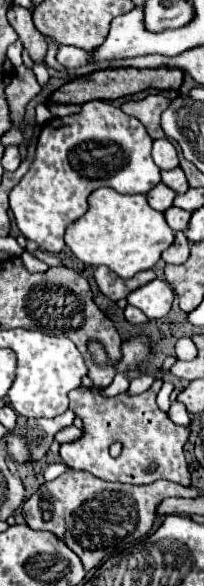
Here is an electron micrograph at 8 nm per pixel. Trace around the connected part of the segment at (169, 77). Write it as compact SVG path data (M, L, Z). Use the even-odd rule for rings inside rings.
M162 66L162 68L144 68L144 70L136 70L136 68L108 68L108 70L98 70L92 72L88 76L80 76L74 78L70 82L66 82L60 90L56 90L52 94L52 102L60 102L60 104L84 104L90 100L116 100L128 94L136 94L148 88L154 90L178 90L184 82L184 72L178 68L170 68L170 66Z

